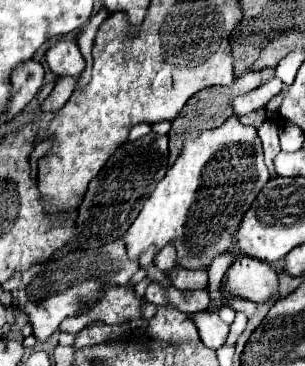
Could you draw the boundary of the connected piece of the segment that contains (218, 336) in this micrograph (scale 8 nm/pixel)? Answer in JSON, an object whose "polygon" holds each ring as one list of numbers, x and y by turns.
{"polygon":[[201,310,191,314,191,319,195,320,199,336,203,340,203,344,211,350,217,350,219,346,225,344,227,334,229,334,229,326,219,318,217,312,213,310]]}

